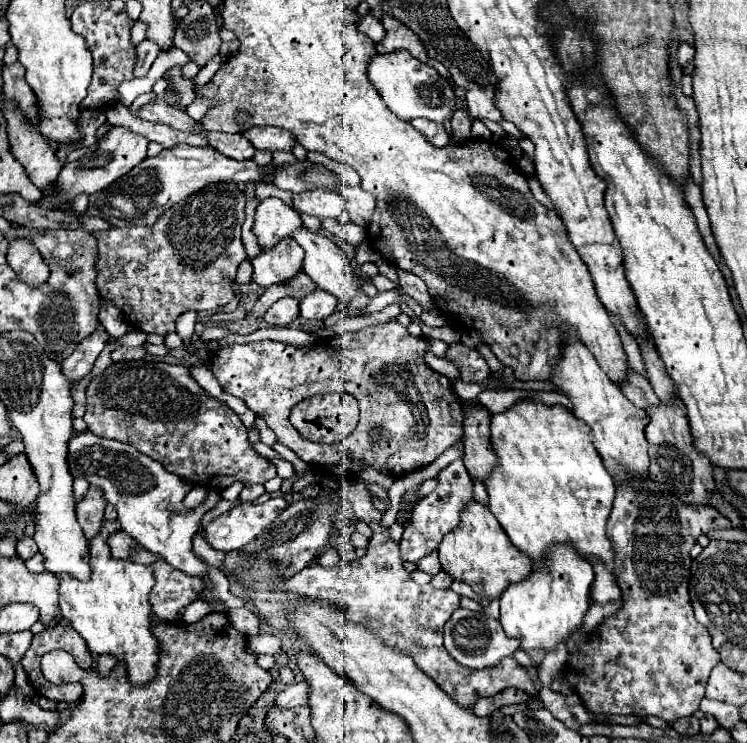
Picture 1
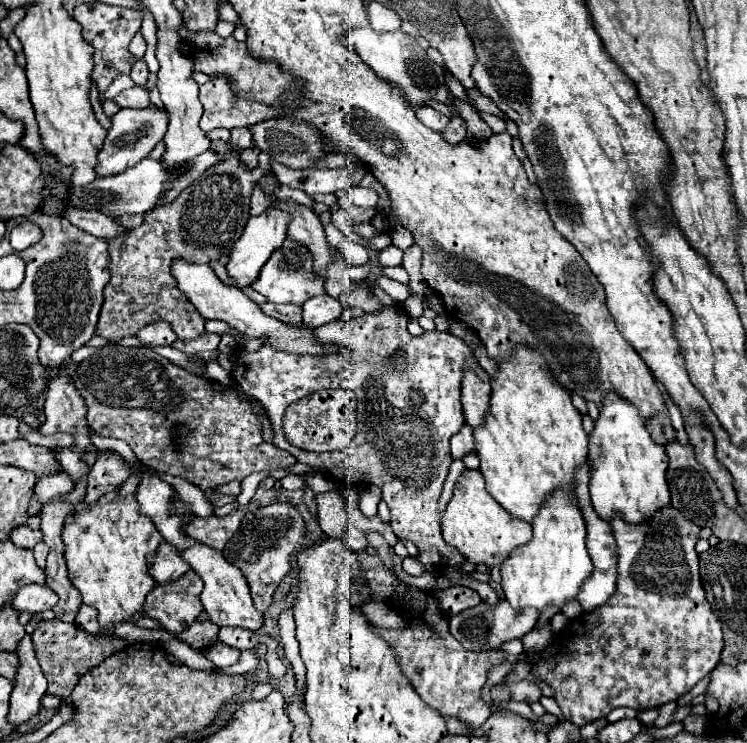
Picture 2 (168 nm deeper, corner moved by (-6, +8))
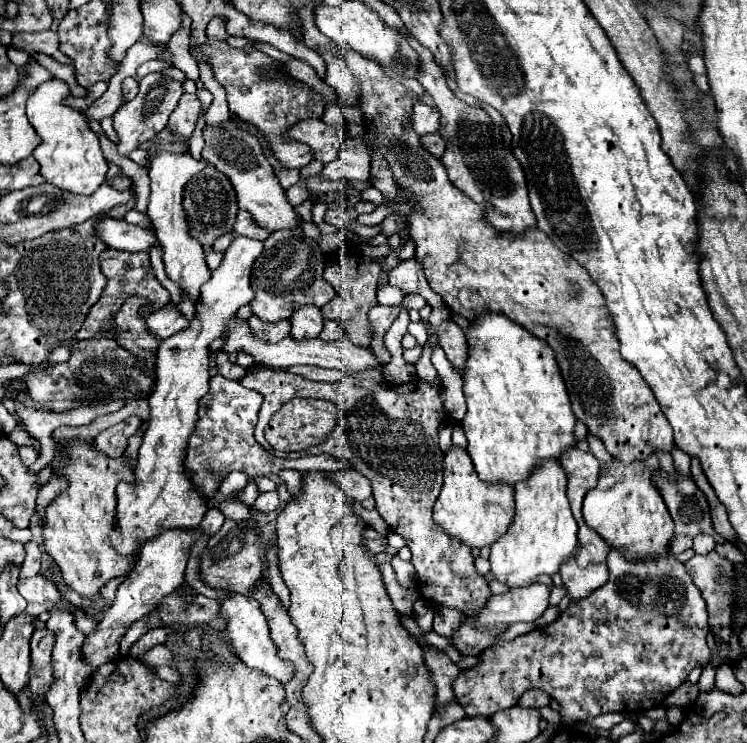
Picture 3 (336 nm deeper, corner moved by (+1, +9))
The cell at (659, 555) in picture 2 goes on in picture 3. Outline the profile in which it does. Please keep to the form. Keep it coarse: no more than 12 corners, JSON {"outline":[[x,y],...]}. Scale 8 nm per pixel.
{"outline":[[672,553],[496,641],[452,691],[492,717],[528,689],[566,723],[642,713],[708,665]]}

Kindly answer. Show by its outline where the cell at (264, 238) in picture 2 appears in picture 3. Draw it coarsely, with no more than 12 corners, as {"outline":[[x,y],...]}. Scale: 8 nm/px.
{"outline":[[234,237],[196,319],[164,339],[134,483],[116,487],[112,547],[138,557],[208,503],[184,449],[210,343],[252,303],[262,241]]}

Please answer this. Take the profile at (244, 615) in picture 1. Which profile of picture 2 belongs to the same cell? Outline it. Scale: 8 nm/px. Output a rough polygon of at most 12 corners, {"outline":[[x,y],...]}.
{"outline":[[295,504],[249,512],[223,556],[267,612],[307,528]]}

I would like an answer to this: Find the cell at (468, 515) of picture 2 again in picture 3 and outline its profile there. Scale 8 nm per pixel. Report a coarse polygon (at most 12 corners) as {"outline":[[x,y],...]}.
{"outline":[[466,449],[444,453],[434,521],[468,547],[500,539],[514,489],[478,479]]}

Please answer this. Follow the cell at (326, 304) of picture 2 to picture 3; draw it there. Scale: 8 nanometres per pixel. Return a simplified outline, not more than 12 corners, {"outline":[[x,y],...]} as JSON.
{"outline":[[300,307],[290,317],[292,339],[314,339],[324,327],[320,309]]}

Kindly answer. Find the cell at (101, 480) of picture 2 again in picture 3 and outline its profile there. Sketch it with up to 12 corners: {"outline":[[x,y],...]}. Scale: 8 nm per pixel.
{"outline":[[132,415],[126,421],[102,431],[96,449],[118,457],[136,433],[142,419]]}

